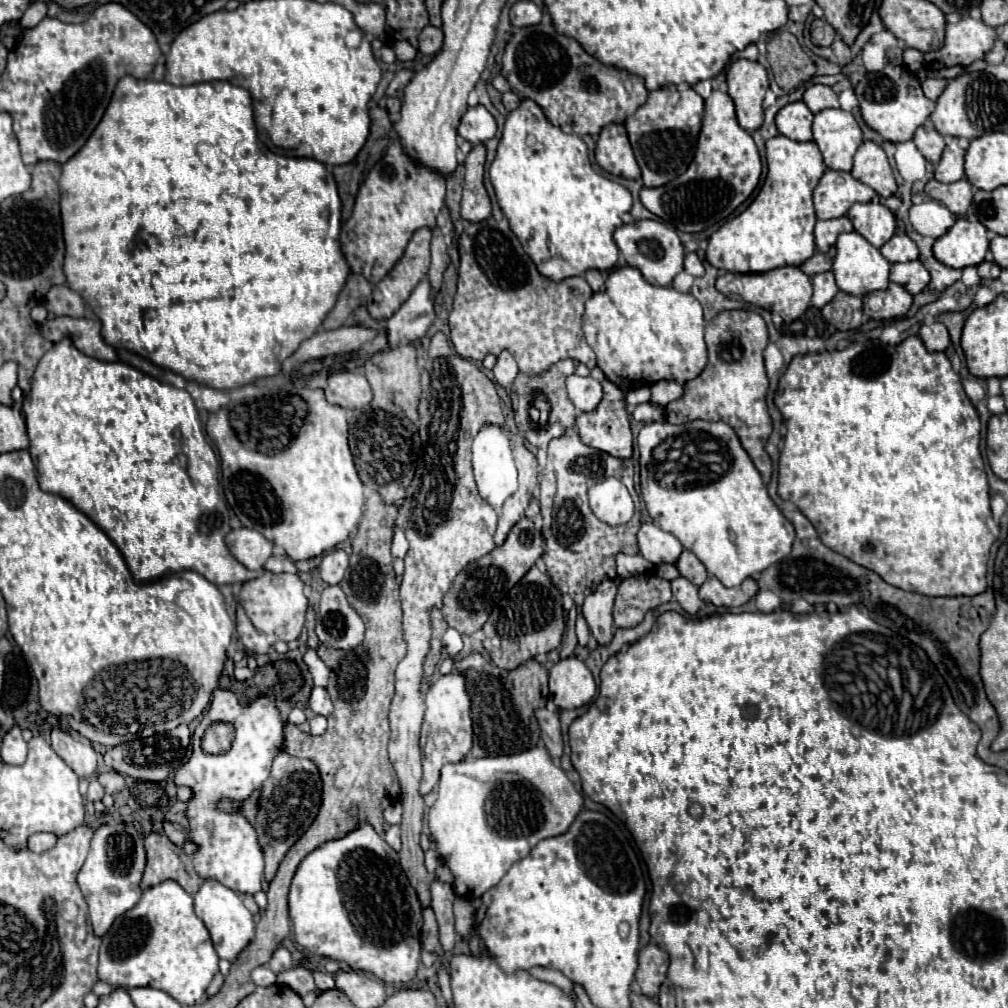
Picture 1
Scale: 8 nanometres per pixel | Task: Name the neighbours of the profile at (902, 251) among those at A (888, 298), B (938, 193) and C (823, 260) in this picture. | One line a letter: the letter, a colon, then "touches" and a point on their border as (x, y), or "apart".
A: apart
B: apart
C: apart

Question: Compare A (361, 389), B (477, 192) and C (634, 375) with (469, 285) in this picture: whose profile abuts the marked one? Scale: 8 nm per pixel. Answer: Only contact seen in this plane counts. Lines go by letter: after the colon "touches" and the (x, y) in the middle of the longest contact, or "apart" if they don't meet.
A: apart
B: touches (479, 221)
C: touches (584, 333)

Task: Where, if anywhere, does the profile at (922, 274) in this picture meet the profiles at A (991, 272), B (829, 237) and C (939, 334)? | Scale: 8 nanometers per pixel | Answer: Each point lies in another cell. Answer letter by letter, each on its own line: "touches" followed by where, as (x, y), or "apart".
A: apart
B: apart
C: apart

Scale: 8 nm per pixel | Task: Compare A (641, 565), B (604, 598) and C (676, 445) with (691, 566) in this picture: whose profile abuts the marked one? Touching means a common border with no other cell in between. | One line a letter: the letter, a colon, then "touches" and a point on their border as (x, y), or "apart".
A: apart
B: apart
C: touches (698, 560)

